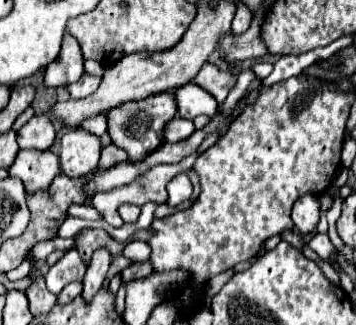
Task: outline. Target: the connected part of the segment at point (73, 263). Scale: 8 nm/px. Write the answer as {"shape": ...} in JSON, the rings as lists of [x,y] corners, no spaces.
{"shape":[[[71,248],[51,270],[47,272],[47,288],[57,296],[69,282],[81,280],[85,276],[85,264],[75,248]]]}

